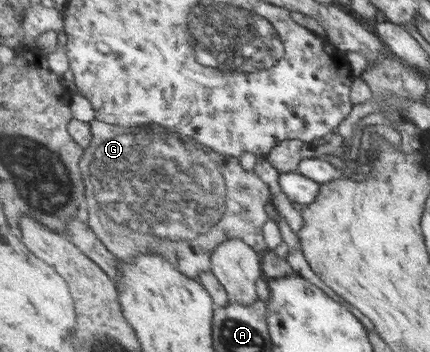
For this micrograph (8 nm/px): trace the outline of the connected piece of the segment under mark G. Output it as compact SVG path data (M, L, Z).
M98 119L93 120L90 124L93 141L85 149L85 155L81 162L81 171L87 190L88 224L98 235L98 238L108 247L108 250L115 254L117 259L129 261L131 258L150 253L153 250L155 253L162 253L162 256L169 257L183 273L186 273L186 276L198 278L202 276L203 272L214 272L211 263L214 249L227 240L242 239L258 252L268 252L270 250L263 228L264 224L270 221L266 204L272 204L273 192L270 190L269 184L262 180L255 170L249 171L242 168L239 157L225 156L213 151L210 147L204 146L202 143L192 141L180 134L174 134L167 128L156 124L146 127L119 127L118 124L107 124L106 121Z

